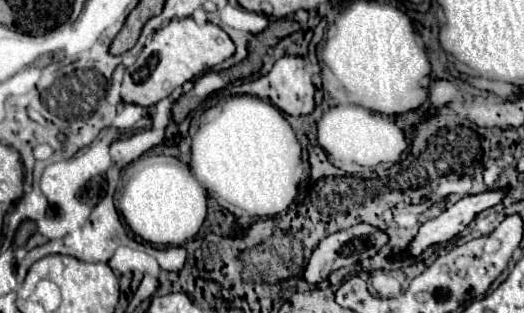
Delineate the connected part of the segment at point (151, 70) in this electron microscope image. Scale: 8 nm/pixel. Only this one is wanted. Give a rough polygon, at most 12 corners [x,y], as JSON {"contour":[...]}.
{"contour":[[191,17],[157,29],[127,67],[121,99],[155,105],[235,53]]}

